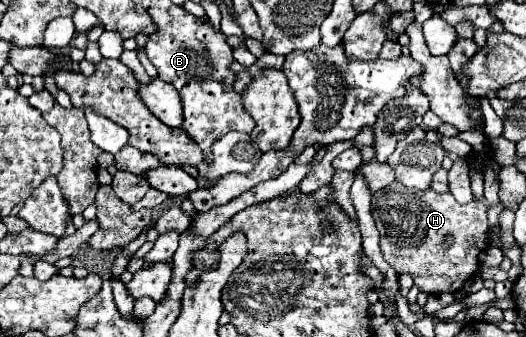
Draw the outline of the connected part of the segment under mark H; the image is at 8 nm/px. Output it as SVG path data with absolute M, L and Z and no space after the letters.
M394 182L388 190L372 196L372 216L380 232L380 248L384 260L396 272L408 272L414 278L414 284L420 292L426 294L454 294L460 292L468 278L480 270L480 252L488 246L488 222L486 222L486 204L482 200L472 200L470 204L458 204L450 192L438 194L434 190L412 190Z

